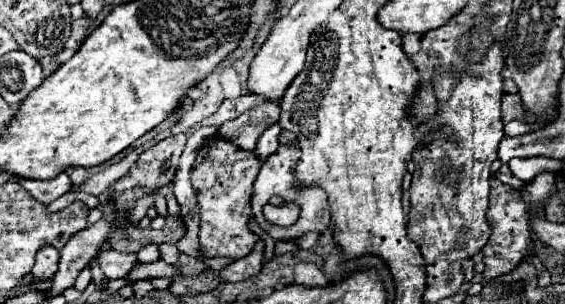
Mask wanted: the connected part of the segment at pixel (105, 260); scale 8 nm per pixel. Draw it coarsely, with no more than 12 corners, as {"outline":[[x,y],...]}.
{"outline":[[107,249],[97,257],[107,279],[121,279],[139,263],[137,253]]}

